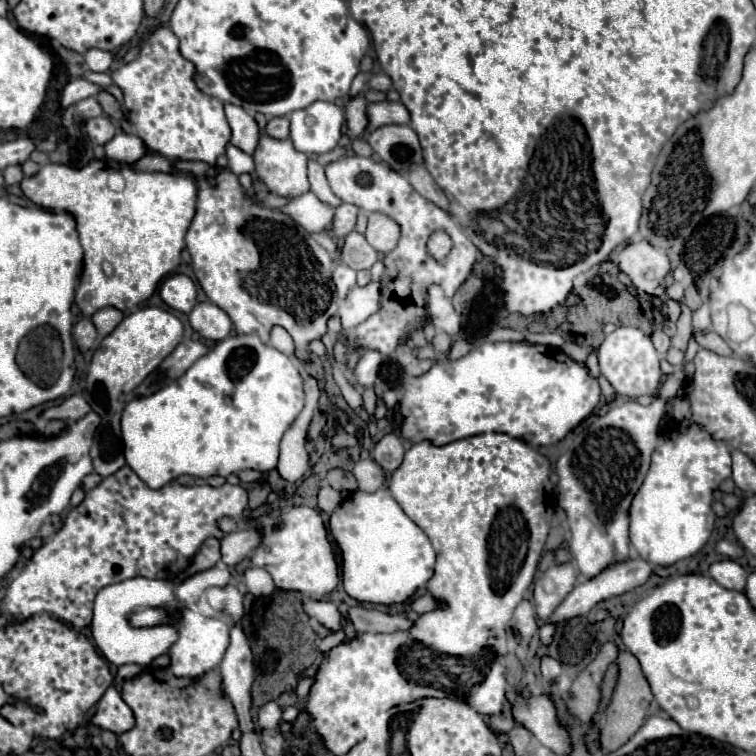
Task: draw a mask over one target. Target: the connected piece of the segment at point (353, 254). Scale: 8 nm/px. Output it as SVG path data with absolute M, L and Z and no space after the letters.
M351 231L345 241L343 241L343 247L339 251L341 255L341 261L355 269L355 271L361 271L361 269L371 269L371 265L379 259L379 253L365 241L365 237L357 231Z

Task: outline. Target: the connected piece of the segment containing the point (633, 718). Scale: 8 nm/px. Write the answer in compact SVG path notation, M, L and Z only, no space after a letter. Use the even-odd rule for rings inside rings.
M621 651L617 657L617 665L619 665L619 679L617 679L617 687L613 693L613 699L605 711L605 725L601 729L599 735L599 743L601 743L601 751L607 755L615 749L619 749L623 743L627 743L627 739L643 725L649 705L653 701L653 693L649 689L647 679L641 673L641 665L639 661L629 653L629 651Z

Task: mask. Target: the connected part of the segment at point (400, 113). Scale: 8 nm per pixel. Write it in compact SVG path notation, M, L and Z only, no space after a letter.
M369 103L367 105L367 119L371 119L371 127L367 131L373 131L375 127L383 127L387 123L409 123L409 111L403 103Z

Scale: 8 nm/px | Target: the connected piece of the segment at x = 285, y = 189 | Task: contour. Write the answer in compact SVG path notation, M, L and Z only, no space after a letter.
M261 135L253 159L257 177L271 193L295 199L309 191L307 155L297 151L291 139L279 141Z

